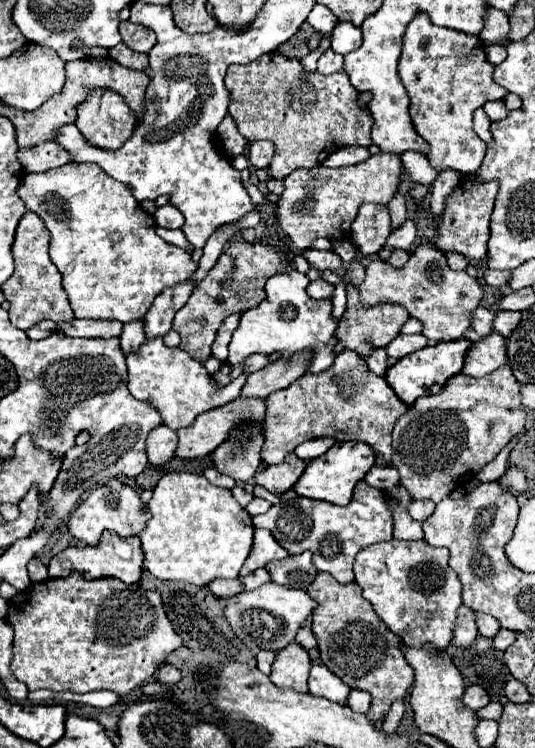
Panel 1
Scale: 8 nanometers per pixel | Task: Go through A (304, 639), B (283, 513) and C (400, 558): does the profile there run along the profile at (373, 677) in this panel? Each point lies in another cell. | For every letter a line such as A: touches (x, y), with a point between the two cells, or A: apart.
A: touches (314, 636)
B: touches (335, 578)
C: touches (378, 614)

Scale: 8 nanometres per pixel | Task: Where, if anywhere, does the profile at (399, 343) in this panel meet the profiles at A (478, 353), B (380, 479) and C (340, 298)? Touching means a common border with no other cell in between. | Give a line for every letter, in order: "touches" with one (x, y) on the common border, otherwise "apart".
A: apart
B: apart
C: apart

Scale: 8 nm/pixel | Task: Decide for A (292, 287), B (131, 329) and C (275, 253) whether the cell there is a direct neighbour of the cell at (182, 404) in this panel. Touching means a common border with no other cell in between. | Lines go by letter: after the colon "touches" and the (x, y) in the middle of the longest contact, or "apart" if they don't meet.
A: touches (226, 384)
B: touches (137, 350)
C: touches (190, 355)

